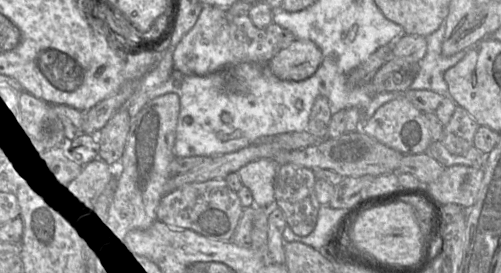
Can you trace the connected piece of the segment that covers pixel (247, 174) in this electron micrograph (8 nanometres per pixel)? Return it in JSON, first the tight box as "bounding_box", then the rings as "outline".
{"bounding_box":[237,158,277,206],"outline":[[[261,158],[237,171],[242,184],[252,193],[254,206],[275,206],[274,180],[277,168],[277,162],[273,159]]]}

